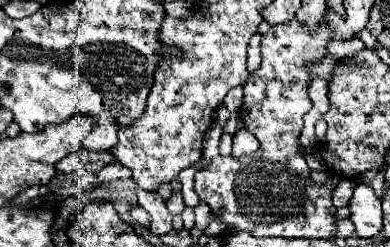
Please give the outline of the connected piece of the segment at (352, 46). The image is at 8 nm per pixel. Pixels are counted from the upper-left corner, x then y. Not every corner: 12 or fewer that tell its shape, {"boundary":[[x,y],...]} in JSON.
{"boundary":[[332,41],[328,53],[342,61],[354,57],[362,51],[364,45],[356,41]]}

